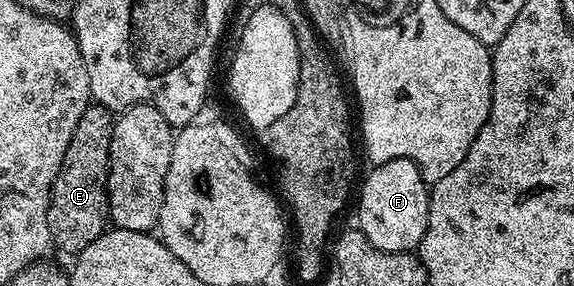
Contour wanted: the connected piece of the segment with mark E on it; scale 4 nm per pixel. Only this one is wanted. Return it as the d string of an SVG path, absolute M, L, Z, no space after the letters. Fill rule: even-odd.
M91 105L84 109L84 113L80 113L76 133L72 133L72 141L68 141L68 153L64 153L60 173L56 173L56 181L50 190L50 242L69 257L77 257L108 227L110 206L106 178L110 168L110 142L115 118L115 112L101 105Z

